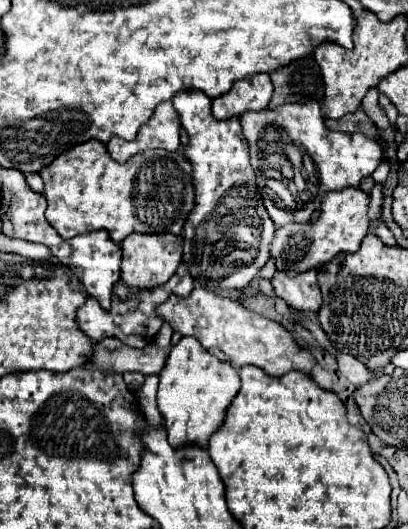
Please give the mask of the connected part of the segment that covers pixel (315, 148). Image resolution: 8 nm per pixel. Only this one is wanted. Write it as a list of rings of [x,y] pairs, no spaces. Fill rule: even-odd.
[[[307,102],[307,104],[283,104],[275,110],[261,110],[261,112],[245,112],[241,116],[241,126],[243,126],[243,134],[245,140],[249,142],[249,146],[257,144],[261,130],[265,126],[277,126],[283,128],[291,142],[297,146],[307,148],[307,154],[311,156],[311,160],[315,160],[317,172],[319,172],[319,192],[329,192],[329,190],[339,190],[345,186],[357,188],[361,184],[363,178],[371,176],[375,172],[375,168],[379,166],[383,152],[381,146],[355,132],[355,134],[343,134],[343,132],[331,132],[325,128],[323,124],[323,116],[321,116],[321,108],[317,102]]]

